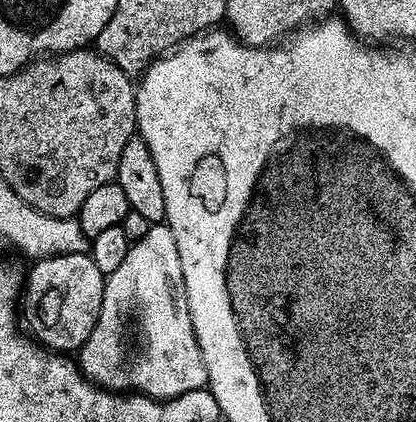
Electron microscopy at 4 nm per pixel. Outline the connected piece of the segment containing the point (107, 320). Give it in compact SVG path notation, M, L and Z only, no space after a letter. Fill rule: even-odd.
M152 223L150 230L145 234L145 238L134 241L131 249L125 254L125 259L121 261L121 266L117 270L106 273L103 282L103 301L99 316L95 319L93 330L89 338L82 344L77 352L77 363L80 372L92 384L97 384L101 388L106 388L109 392L126 392L128 394L138 394L140 396L151 396L154 400L171 400L174 396L185 394L189 390L197 390L207 383L207 371L205 362L201 358L201 350L197 346L197 338L193 330L193 322L189 318L187 309L187 296L183 293L183 275L181 274L181 254L177 254L177 242L173 238L173 230L168 228L166 223Z

